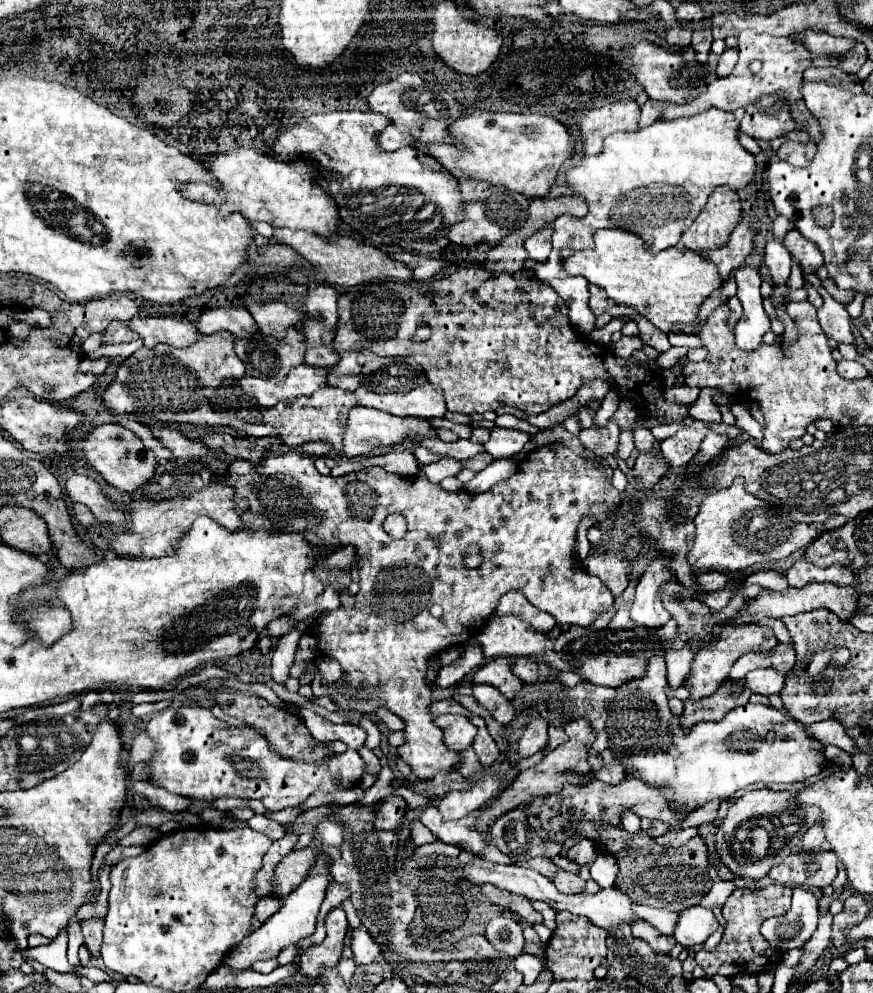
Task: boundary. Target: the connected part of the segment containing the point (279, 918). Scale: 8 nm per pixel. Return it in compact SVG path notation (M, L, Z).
M325 860L317 862L317 866L313 866L311 870L311 876L299 886L295 888L285 900L283 900L283 908L273 914L261 928L253 930L247 938L243 938L231 952L229 956L225 958L225 966L237 974L237 972L245 972L253 966L253 962L257 960L269 960L269 958L277 958L281 950L297 944L299 940L311 936L315 932L315 918L319 914L319 906L325 898L325 890L331 882L331 872L329 872L329 866L325 864Z

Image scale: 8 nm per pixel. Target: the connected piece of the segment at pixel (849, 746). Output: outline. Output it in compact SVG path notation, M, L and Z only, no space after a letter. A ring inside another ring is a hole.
M827 720L827 722L819 722L813 726L807 726L811 730L811 734L821 742L821 744L833 744L841 750L845 750L849 756L857 754L857 748L853 744L853 740L847 736L845 728L837 722L837 720Z

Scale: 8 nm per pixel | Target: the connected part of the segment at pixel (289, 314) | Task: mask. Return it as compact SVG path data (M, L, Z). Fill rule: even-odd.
M267 302L261 306L249 306L251 316L259 324L259 332L271 338L285 338L289 326L299 326L303 322L303 312L289 308L283 302Z

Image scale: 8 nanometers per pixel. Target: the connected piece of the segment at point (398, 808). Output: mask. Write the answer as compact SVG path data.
M389 796L381 802L381 810L377 812L377 820L375 820L375 826L377 828L383 828L383 830L393 830L397 832L399 830L399 822L403 818L407 810L407 804L403 798L399 796Z

